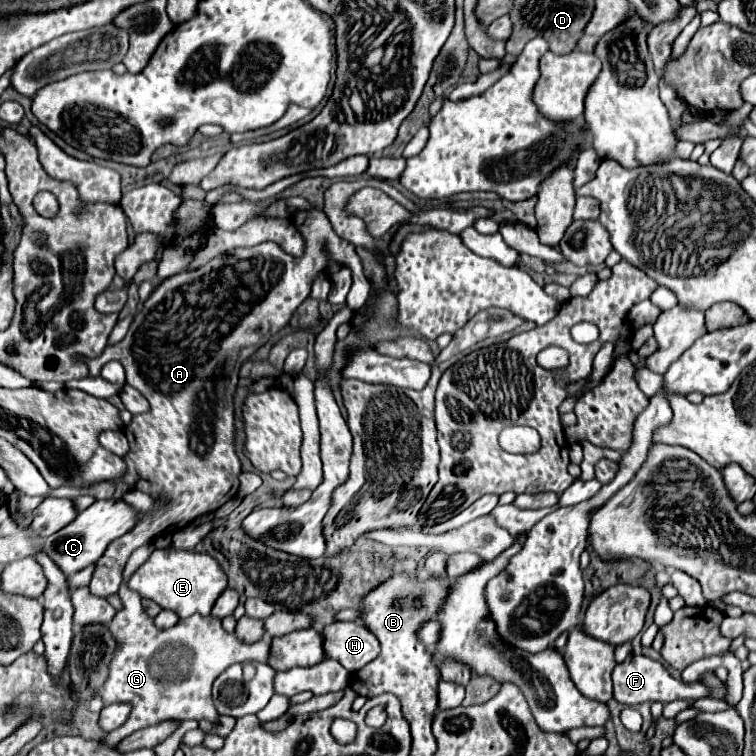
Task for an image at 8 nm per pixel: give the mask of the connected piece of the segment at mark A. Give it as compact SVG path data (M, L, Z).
M320 207L294 211L292 221L306 243L302 257L288 255L280 245L266 241L254 247L236 247L224 255L210 259L206 265L198 269L176 273L160 281L160 285L150 293L138 315L134 315L134 321L122 341L106 347L98 359L88 361L90 375L94 377L100 375L104 363L112 359L120 361L126 369L126 383L138 389L150 403L148 413L136 415L128 425L124 425L124 435L130 443L130 451L122 457L122 461L126 463L126 473L118 481L108 483L116 487L114 499L122 501L128 491L138 489L138 479L146 481L148 485L142 487L142 491L148 493L154 503L152 511L138 513L134 529L114 539L106 547L104 555L96 561L96 569L88 585L92 595L108 597L118 591L122 583L124 565L134 549L152 543L160 535L170 535L186 527L192 519L204 513L216 511L236 493L234 487L238 487L240 459L234 453L232 393L238 381L238 369L260 345L264 345L264 341L268 341L290 321L296 307L310 295L310 287L316 273L326 269L330 261L348 267L352 272L352 286L346 304L352 311L358 311L366 303L370 283L362 273L362 263L356 253L356 247L352 243L346 243L338 235L332 235L332 227L324 211Z

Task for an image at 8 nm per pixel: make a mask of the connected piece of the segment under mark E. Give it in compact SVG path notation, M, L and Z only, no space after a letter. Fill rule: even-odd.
M156 549L150 557L132 573L128 587L140 597L158 603L162 609L174 611L180 619L194 613L206 617L218 595L226 589L226 575L222 573L216 559L196 551L176 551L176 549Z

